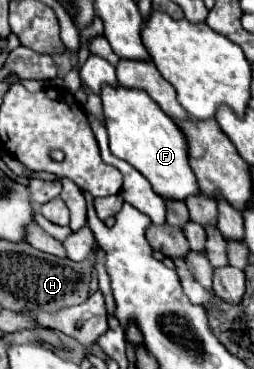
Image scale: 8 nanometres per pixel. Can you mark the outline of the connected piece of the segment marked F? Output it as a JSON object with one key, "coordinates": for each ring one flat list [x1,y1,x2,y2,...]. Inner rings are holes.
{"coordinates":[[102,86,100,90,104,124,108,124,110,150,116,158,132,164,162,198,186,200,186,196,198,192,196,176,188,164,186,138,162,108,140,90,128,90,124,86]]}

